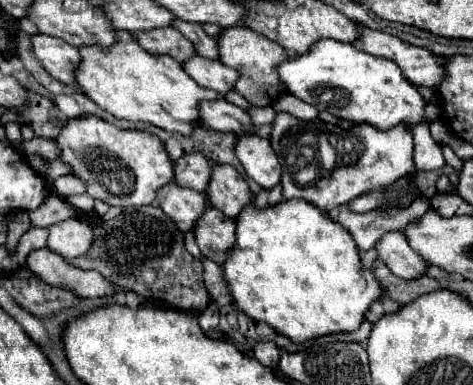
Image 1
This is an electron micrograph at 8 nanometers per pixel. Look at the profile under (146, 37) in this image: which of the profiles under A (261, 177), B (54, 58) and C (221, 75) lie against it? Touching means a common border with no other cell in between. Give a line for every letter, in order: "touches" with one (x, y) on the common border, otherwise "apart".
A: apart
B: apart
C: touches (188, 59)

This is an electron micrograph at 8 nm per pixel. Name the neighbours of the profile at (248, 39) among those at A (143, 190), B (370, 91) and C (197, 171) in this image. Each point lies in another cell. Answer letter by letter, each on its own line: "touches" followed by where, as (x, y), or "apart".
A: apart
B: touches (277, 72)
C: apart

